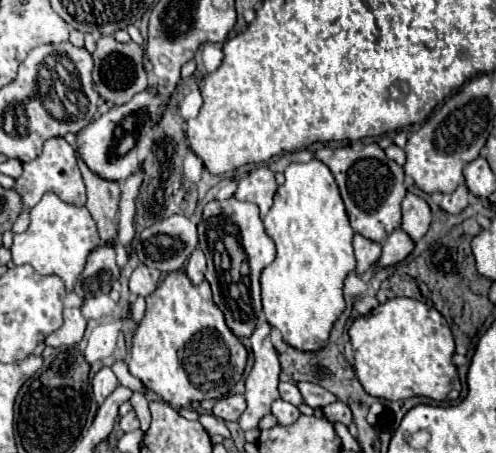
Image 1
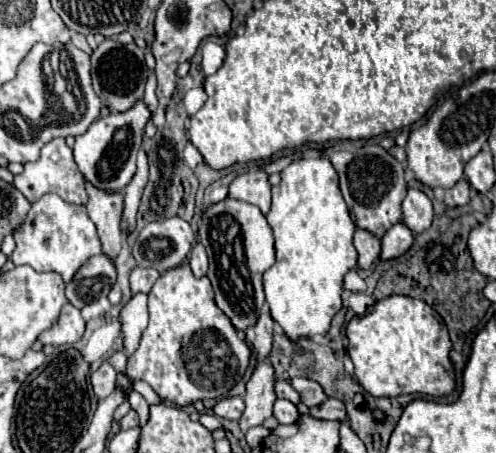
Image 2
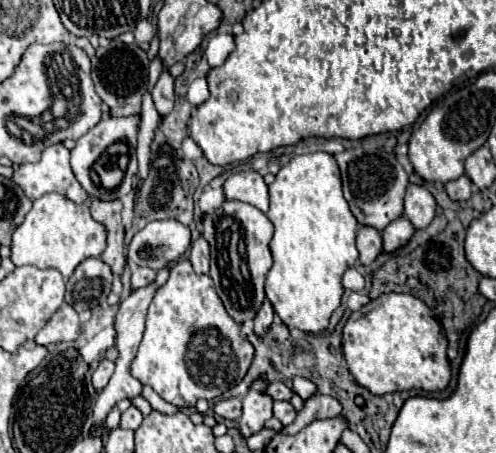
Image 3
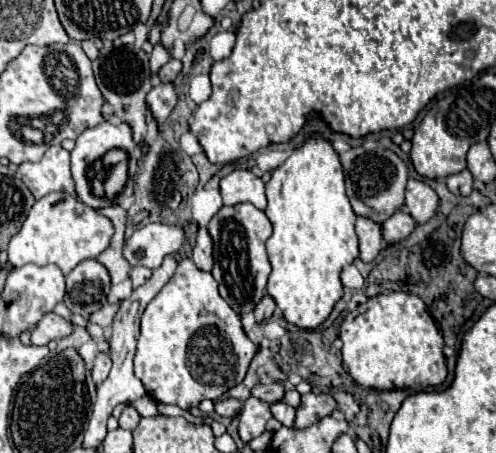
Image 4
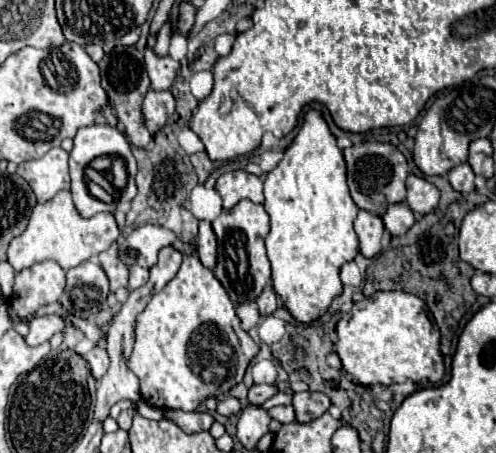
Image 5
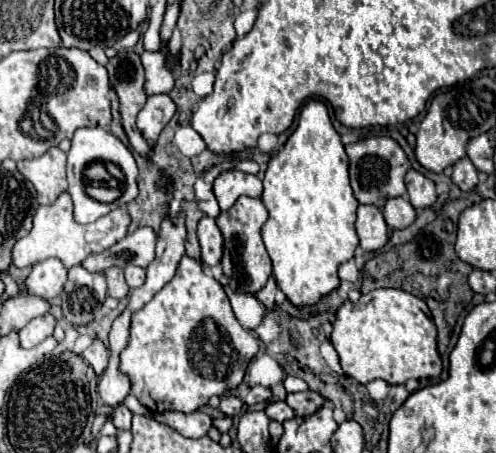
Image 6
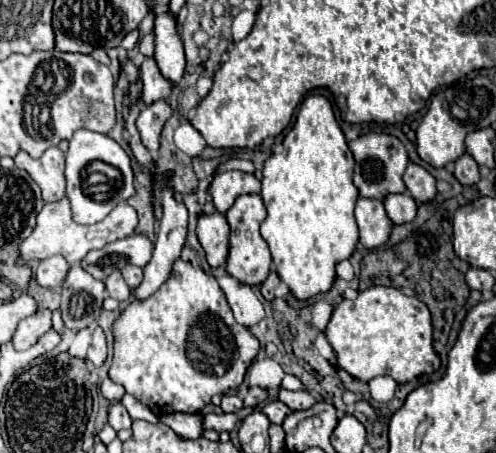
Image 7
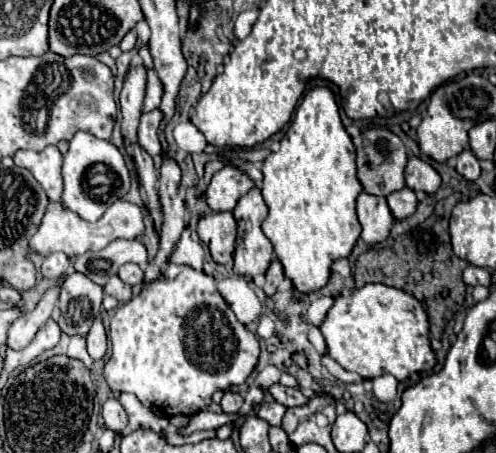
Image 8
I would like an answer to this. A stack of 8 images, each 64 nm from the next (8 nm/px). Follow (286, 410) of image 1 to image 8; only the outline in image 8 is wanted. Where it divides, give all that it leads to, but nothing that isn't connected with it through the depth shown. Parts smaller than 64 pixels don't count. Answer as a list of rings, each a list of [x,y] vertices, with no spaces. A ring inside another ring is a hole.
[[[270,402],[270,404],[262,404],[260,410],[258,410],[258,416],[264,418],[268,424],[272,426],[280,426],[282,418],[284,418],[284,412],[286,412],[286,406],[278,404],[278,402]]]

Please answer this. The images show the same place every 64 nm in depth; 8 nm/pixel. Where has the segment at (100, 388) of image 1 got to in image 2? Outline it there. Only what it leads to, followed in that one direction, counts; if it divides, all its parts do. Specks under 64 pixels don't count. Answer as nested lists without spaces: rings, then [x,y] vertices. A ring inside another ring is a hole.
[[[104,362],[94,374],[92,374],[92,388],[94,394],[104,400],[106,396],[110,396],[114,390],[116,390],[116,370]]]

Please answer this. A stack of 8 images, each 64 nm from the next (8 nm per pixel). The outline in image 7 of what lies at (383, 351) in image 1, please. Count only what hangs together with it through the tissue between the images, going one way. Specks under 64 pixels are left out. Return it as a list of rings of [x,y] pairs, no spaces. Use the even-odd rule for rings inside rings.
[[[372,286],[364,292],[358,292],[356,300],[344,298],[336,304],[324,334],[336,352],[338,366],[362,382],[370,382],[376,376],[390,376],[398,384],[404,384],[412,378],[432,374],[440,368],[440,358],[432,346],[432,318],[426,304],[414,296],[406,296],[402,290],[396,288]]]

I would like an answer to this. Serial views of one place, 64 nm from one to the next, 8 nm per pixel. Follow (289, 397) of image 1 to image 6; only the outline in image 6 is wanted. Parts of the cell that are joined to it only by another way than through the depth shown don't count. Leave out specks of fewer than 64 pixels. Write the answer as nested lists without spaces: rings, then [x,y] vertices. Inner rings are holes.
[[[252,386],[248,396],[246,396],[246,404],[258,404],[258,402],[266,402],[272,396],[272,390],[266,386]]]

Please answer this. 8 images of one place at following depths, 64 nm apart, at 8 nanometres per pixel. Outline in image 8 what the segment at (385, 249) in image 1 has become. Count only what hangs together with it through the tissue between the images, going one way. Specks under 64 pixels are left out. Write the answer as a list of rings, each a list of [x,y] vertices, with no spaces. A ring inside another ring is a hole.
[[[402,188],[386,196],[390,212],[396,220],[406,220],[416,212],[416,194],[410,188]]]

